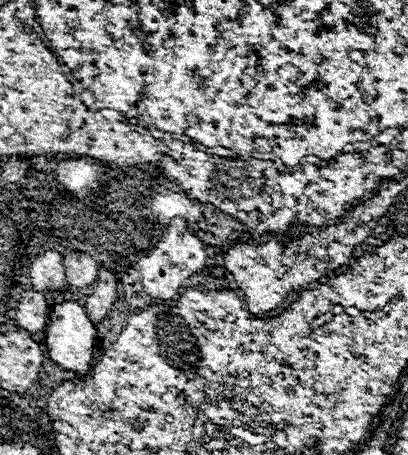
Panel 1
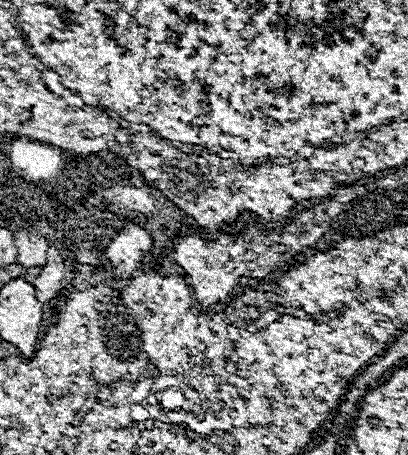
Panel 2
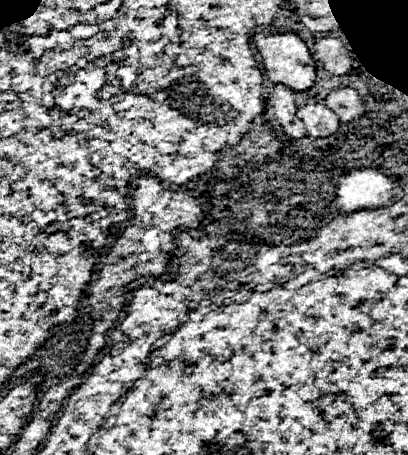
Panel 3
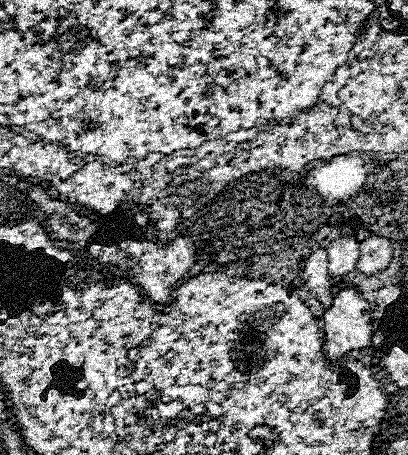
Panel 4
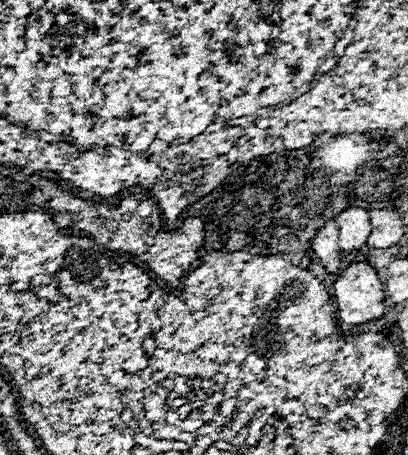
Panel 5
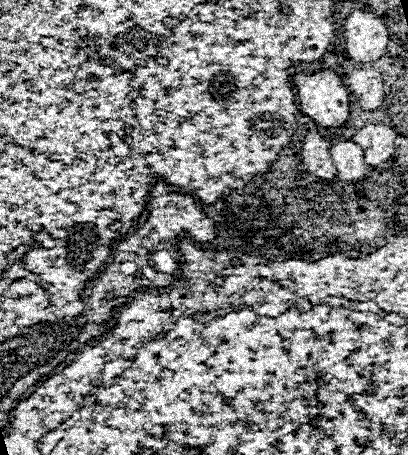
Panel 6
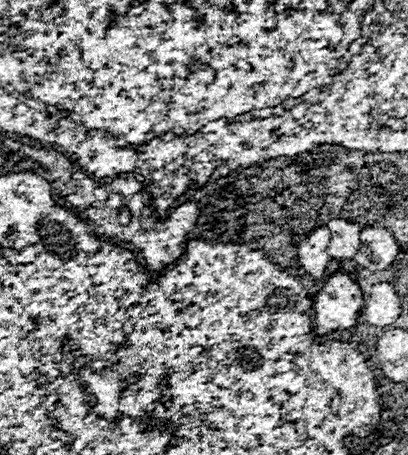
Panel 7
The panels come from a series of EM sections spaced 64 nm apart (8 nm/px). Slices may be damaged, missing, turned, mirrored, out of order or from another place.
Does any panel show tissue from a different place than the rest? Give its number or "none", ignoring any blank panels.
none

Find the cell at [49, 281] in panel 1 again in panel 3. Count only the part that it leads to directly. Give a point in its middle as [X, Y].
[348, 106]

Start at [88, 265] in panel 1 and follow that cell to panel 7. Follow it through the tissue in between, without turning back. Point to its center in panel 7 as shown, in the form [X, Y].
[344, 236]

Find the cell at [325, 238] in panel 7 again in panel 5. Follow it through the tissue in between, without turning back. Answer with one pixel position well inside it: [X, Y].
[324, 245]

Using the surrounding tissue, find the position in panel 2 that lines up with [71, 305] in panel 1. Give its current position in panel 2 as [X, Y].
[20, 288]

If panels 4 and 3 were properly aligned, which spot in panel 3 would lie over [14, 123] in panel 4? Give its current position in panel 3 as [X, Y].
[120, 415]

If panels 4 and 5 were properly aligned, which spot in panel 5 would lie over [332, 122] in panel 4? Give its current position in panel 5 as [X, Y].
[333, 102]

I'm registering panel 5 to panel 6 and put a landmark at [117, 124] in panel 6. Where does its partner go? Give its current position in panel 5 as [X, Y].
[161, 354]

